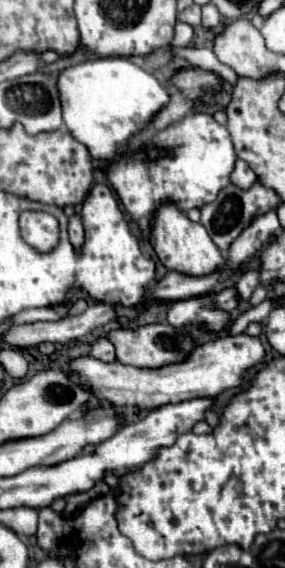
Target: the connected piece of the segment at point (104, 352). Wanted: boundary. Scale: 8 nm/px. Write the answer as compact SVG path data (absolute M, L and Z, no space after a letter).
M99 339L97 343L91 345L91 355L99 361L105 361L105 363L113 363L115 361L115 347L109 339Z

